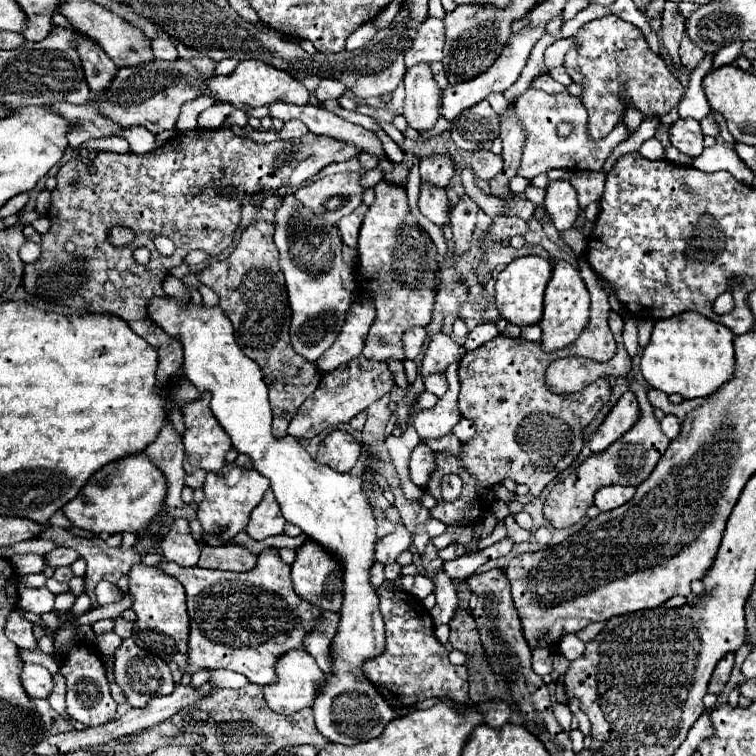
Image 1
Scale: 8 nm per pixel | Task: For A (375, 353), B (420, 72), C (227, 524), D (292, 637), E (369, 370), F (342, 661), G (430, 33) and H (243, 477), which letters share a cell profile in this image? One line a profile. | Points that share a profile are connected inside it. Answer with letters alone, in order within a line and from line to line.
A
B
C H
D
E
F
G

